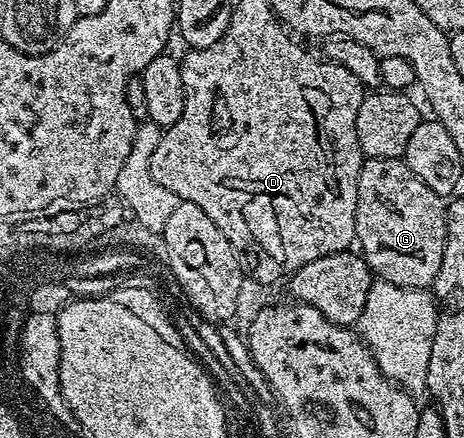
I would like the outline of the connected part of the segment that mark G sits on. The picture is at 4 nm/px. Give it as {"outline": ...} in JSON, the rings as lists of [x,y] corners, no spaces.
{"outline":[[[404,158],[364,160],[359,188],[359,247],[361,243],[360,250],[384,282],[425,289],[443,265],[447,237],[443,237],[439,201],[419,189],[405,173],[404,163]]]}

